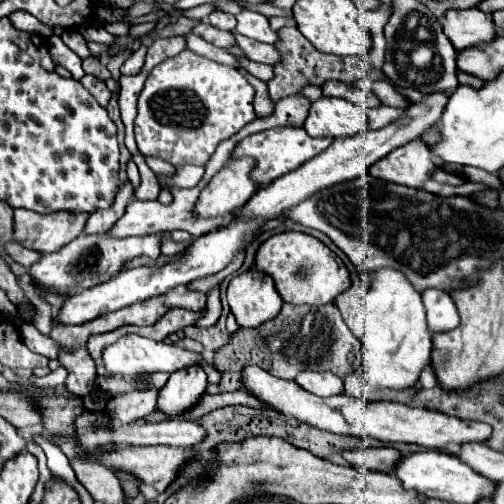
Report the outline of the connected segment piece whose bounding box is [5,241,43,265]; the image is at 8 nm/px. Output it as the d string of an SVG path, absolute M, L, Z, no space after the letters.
M9 241L7 245L5 245L5 249L7 249L7 253L15 259L15 261L19 261L21 265L31 265L31 263L37 263L43 255L39 255L39 251L29 251L27 247L23 247L21 243L15 243L15 241Z

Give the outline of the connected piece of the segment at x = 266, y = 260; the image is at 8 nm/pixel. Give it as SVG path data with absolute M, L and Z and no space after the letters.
M283 231L263 241L257 249L255 269L271 275L281 299L293 305L327 305L351 285L343 261L323 241L301 231Z

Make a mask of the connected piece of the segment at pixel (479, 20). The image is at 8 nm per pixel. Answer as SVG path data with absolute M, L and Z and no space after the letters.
M477 7L465 11L447 11L443 31L457 51L475 45L487 45L497 37L491 15L479 11Z

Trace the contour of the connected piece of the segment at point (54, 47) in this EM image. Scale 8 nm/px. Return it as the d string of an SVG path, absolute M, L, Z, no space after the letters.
M53 35L51 39L49 39L49 51L51 51L51 59L53 59L53 63L57 65L57 67L65 67L73 79L79 81L83 75L85 75L85 71L82 68L82 60L75 51L71 51L65 43L63 43L63 39L59 37L59 35Z

